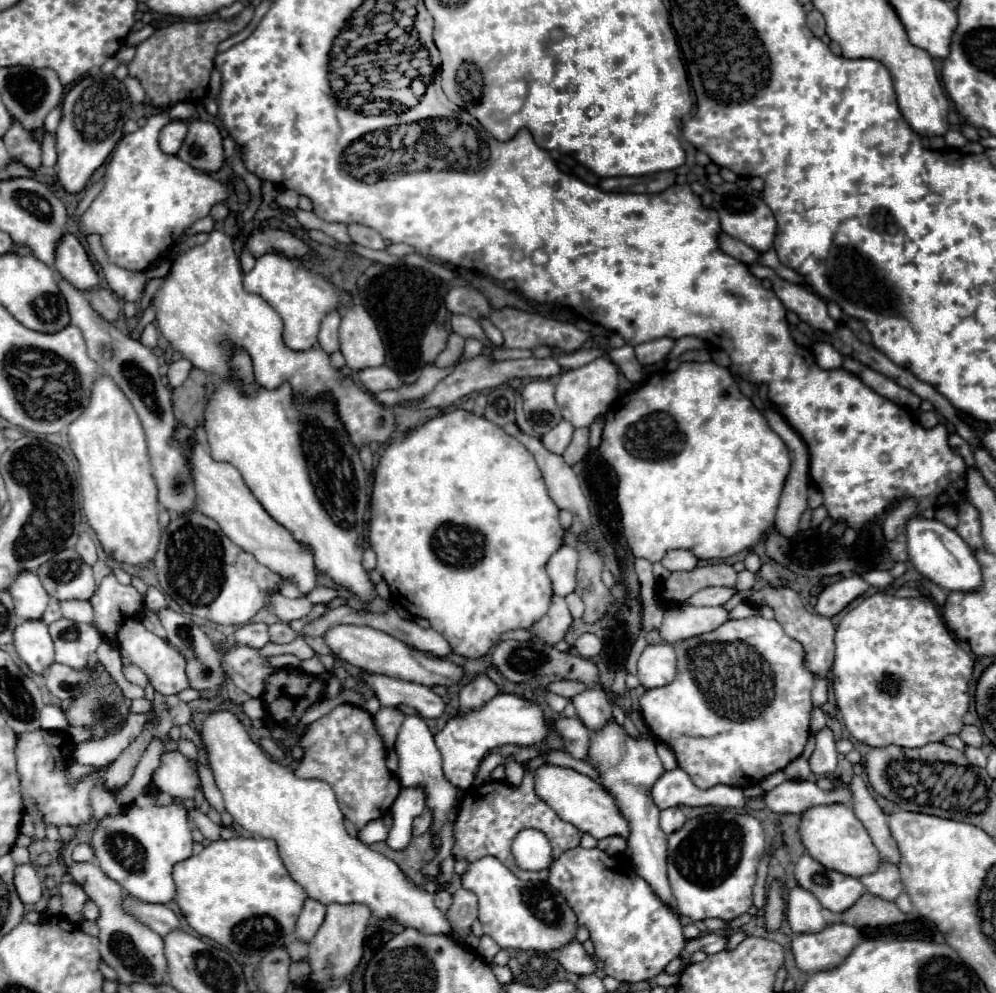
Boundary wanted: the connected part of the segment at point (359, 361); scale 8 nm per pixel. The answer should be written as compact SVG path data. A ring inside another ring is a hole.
M350 305L342 313L340 351L352 371L384 365L384 345L380 333L362 305Z

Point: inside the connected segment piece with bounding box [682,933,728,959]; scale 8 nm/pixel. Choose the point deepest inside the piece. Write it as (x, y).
(713, 943)

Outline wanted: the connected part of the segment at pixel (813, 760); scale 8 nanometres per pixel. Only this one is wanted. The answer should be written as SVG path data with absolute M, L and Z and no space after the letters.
M824 727L816 733L816 749L810 757L810 769L816 775L832 775L836 769L836 747L834 747L834 733L830 727Z

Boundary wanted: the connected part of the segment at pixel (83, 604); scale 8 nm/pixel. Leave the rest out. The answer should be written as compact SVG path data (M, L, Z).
M62 601L60 603L62 607L62 613L66 619L72 619L72 621L80 621L80 623L86 623L86 625L96 625L94 621L94 609L88 601Z

